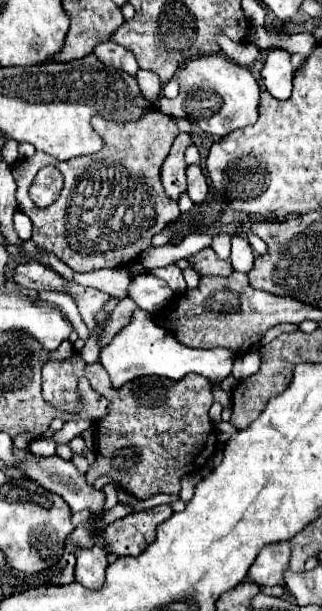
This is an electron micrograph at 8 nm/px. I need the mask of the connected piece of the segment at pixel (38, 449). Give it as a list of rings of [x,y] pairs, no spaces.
[[[35,438],[29,446],[33,456],[53,456],[55,454],[55,442],[51,438]]]

